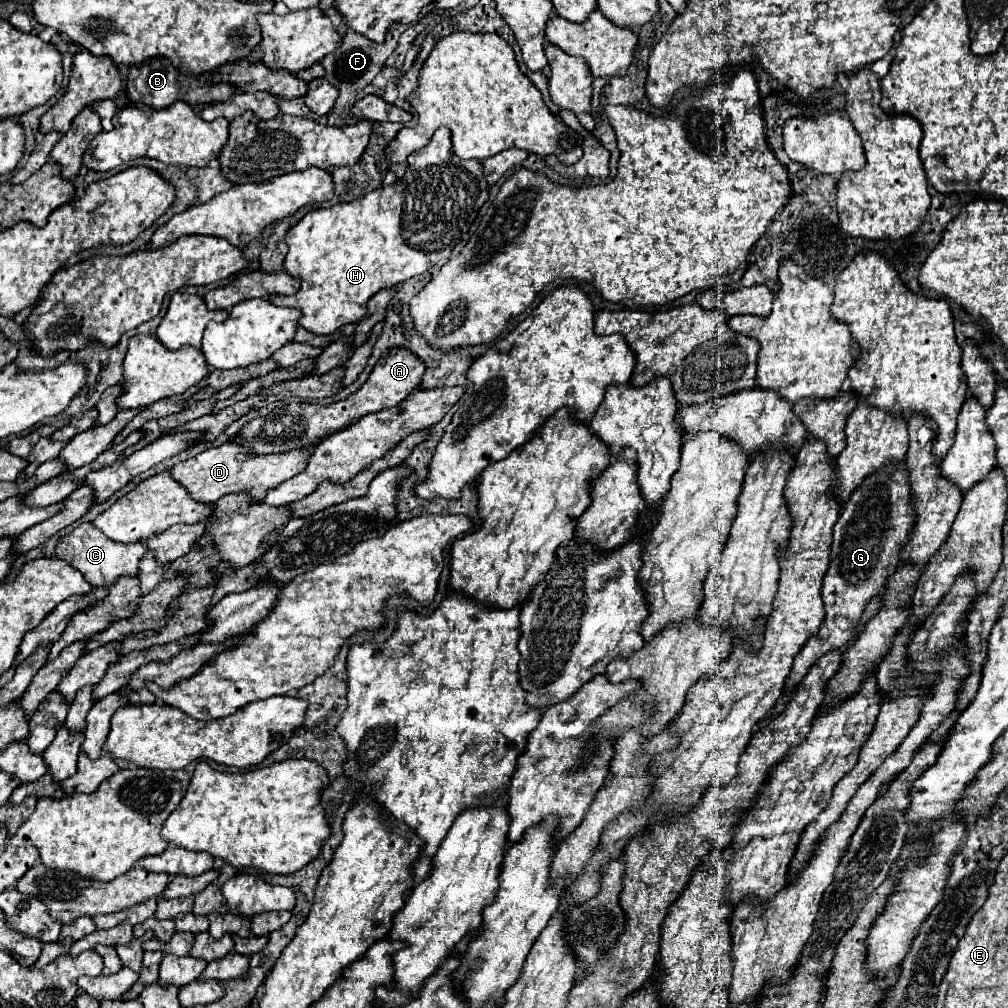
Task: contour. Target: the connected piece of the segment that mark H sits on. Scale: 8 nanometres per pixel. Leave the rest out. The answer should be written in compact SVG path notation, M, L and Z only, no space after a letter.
M439 127L429 145L409 155L409 165L403 179L391 185L381 185L365 193L363 197L339 203L329 209L309 211L295 227L285 235L287 257L285 271L301 279L301 287L291 297L275 297L279 305L301 309L303 317L299 325L315 335L331 335L347 323L357 323L367 313L367 301L381 289L389 289L405 283L407 279L429 271L439 261L447 261L453 247L463 239L479 209L489 199L489 185L479 161L463 161L451 149L451 131Z

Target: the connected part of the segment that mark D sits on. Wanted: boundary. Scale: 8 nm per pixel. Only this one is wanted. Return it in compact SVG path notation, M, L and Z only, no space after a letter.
M227 441L221 447L207 449L207 451L199 453L197 457L191 457L191 459L175 465L173 469L169 469L169 473L173 475L175 481L179 481L179 483L183 483L183 487L187 487L187 491L191 493L191 497L195 501L215 503L223 495L237 493L237 491L247 491L251 495L251 499L263 501L267 489L277 487L281 481L287 481L289 477L297 475L305 469L313 449L315 449L315 445L311 445L311 449L297 449L297 451L291 449L291 453L271 453L271 455L263 457L263 455L251 453L247 447L239 445L237 441Z

